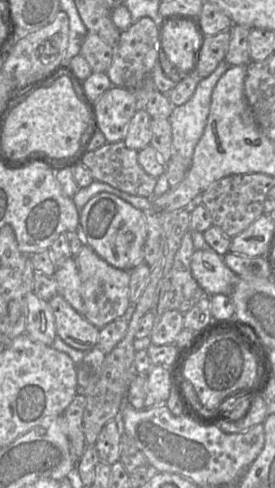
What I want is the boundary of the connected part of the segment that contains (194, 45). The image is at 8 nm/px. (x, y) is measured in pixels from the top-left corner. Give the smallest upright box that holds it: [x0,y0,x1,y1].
[160,18,204,71]

